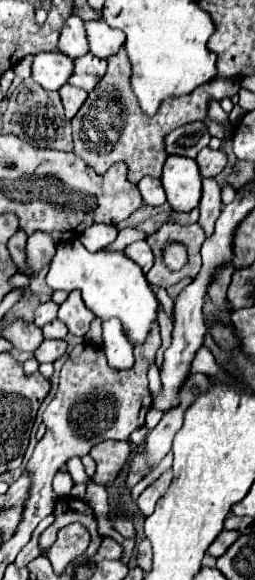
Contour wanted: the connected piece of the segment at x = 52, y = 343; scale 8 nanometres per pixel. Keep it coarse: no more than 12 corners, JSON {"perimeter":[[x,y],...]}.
{"perimeter":[[43,339],[35,349],[39,363],[53,363],[67,349],[65,341]]}

